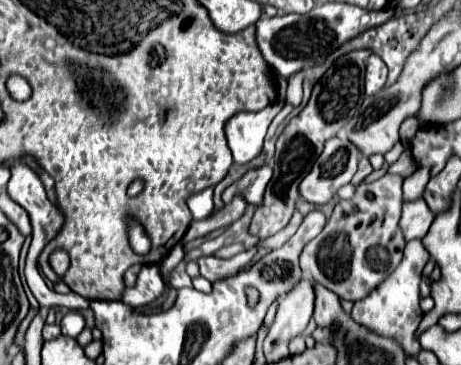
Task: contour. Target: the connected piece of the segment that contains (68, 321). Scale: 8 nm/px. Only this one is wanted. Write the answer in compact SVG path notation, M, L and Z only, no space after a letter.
M70 310L70 312L62 318L60 326L62 326L62 334L66 334L66 336L70 336L70 338L76 338L76 336L84 330L84 318L82 318L82 314L80 314L78 310Z

